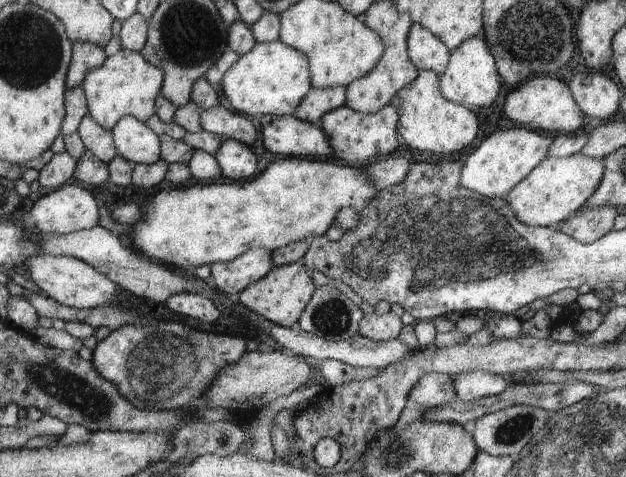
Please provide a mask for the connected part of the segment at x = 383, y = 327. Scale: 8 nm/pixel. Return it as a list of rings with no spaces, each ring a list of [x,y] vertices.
[[[391,310],[384,315],[363,314],[359,323],[358,335],[377,342],[385,342],[395,340],[400,335],[402,327],[404,327],[402,319],[396,317]]]

